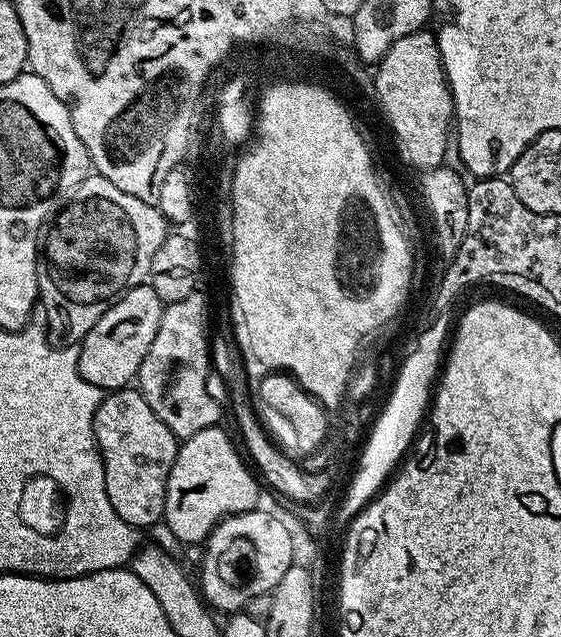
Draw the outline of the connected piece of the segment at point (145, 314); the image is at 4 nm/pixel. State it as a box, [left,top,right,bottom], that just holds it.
[77,284,164,392]

